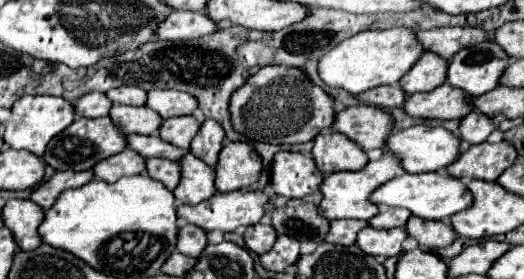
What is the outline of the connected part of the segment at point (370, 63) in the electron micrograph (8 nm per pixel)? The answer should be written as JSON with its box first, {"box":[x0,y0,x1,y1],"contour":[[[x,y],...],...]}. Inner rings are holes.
{"box":[320,26,424,94],"contour":[[[402,26],[390,30],[364,30],[352,38],[346,38],[328,54],[324,54],[324,58],[320,58],[320,78],[328,86],[360,94],[382,84],[398,84],[422,54],[424,48],[420,46],[416,32],[410,28]]]}

